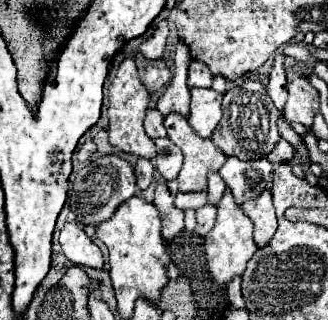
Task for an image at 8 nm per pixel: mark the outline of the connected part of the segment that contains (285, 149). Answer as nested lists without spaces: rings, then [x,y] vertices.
[[[284,139],[275,145],[274,149],[266,155],[266,158],[271,163],[287,162],[288,159],[292,159],[296,154],[294,148]]]

